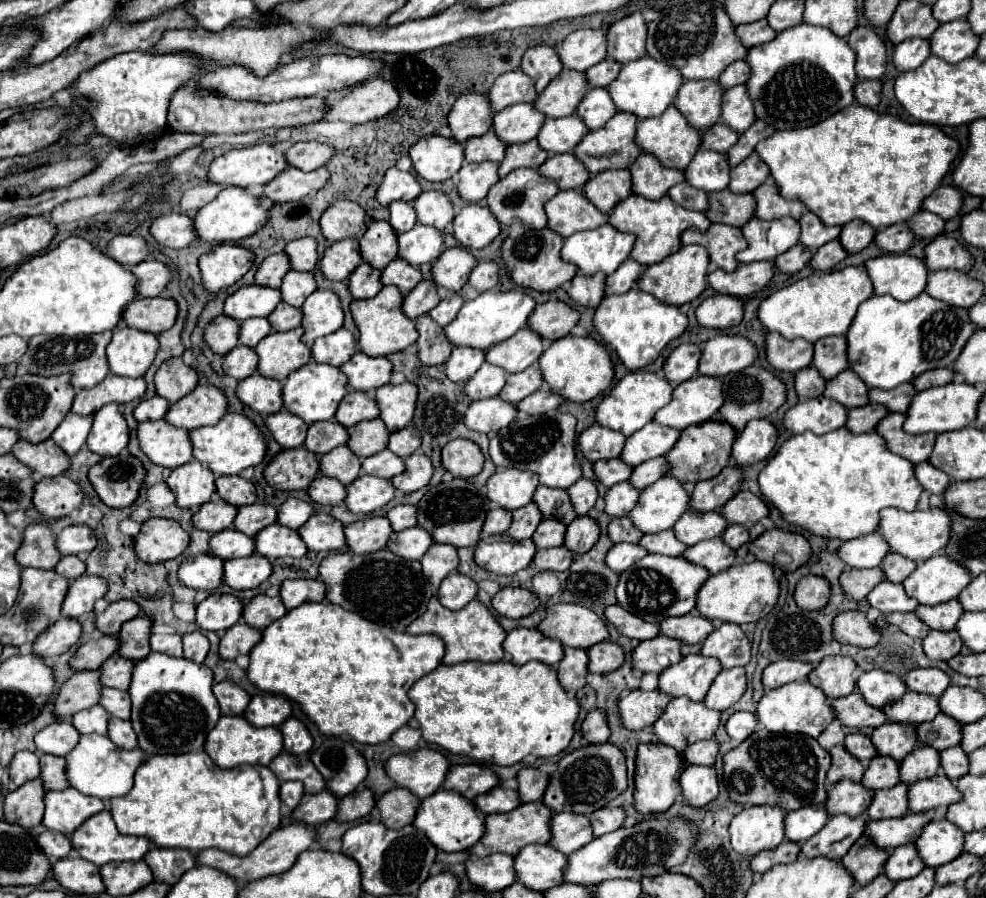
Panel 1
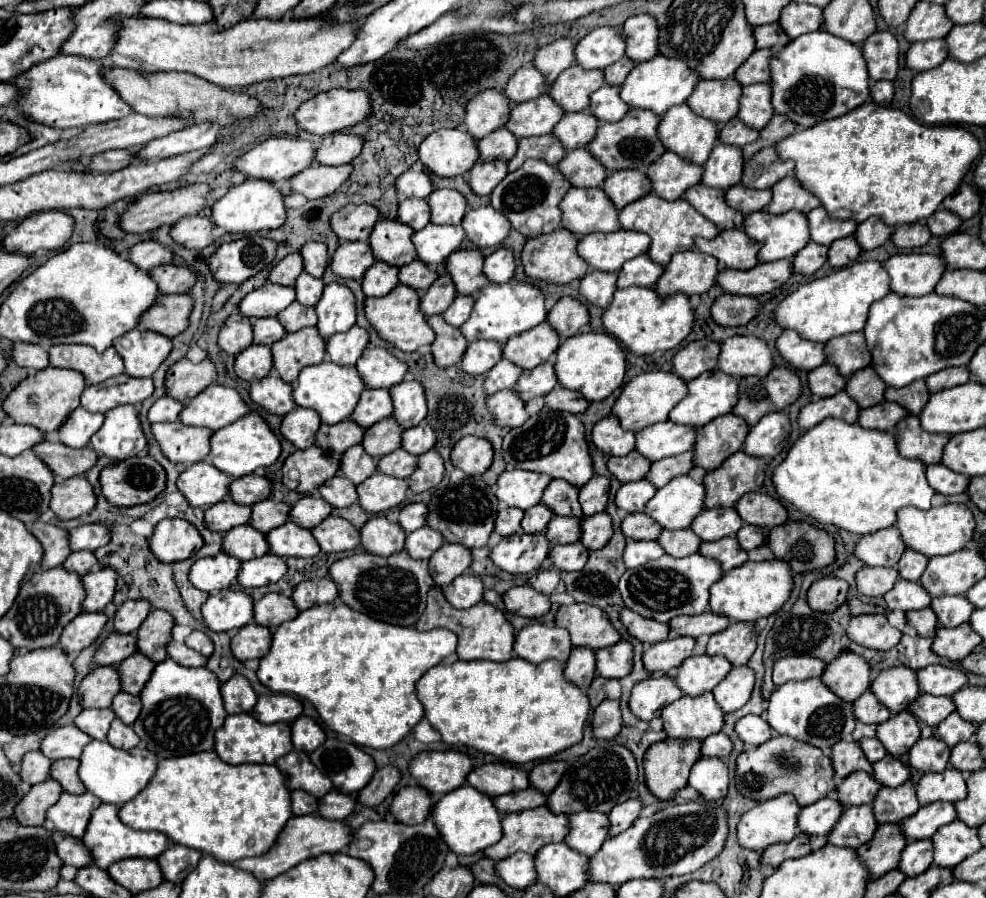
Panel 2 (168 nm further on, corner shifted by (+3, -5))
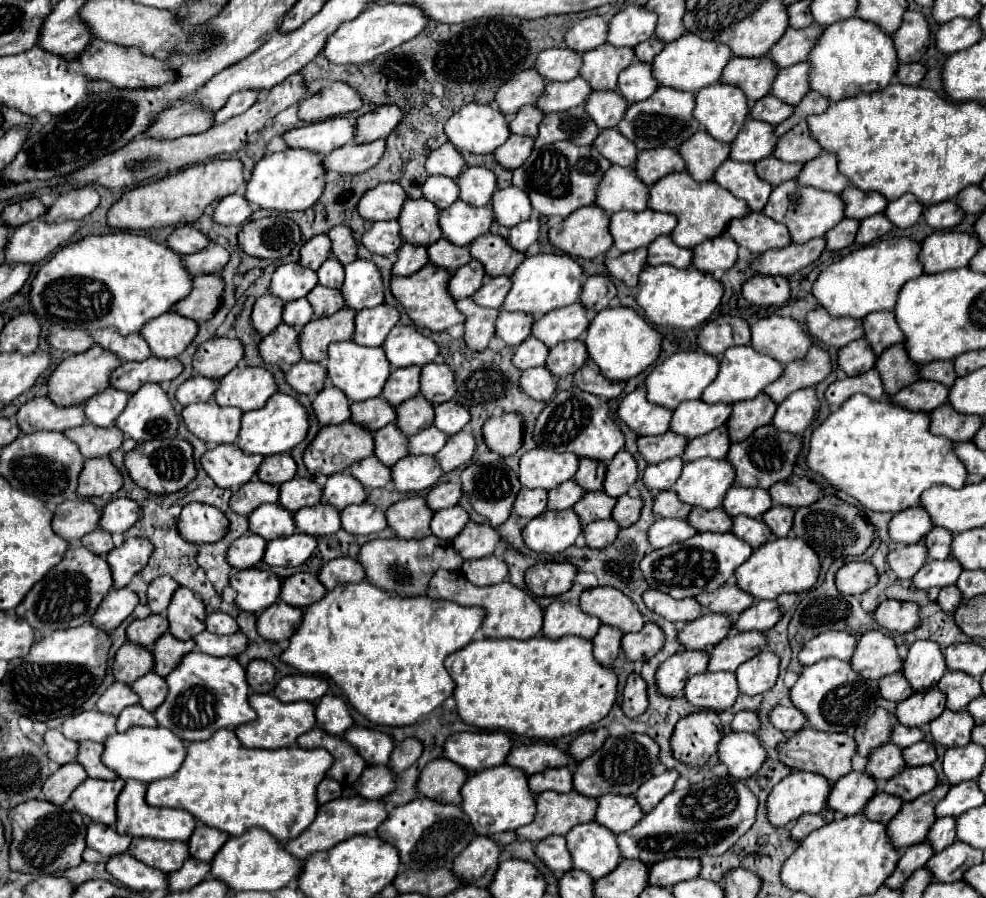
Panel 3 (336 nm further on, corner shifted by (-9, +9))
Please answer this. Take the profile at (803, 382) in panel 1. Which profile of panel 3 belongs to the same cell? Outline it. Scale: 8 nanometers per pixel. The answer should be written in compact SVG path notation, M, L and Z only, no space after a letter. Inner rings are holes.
M865 338L855 340L839 350L839 368L843 368L847 376L857 376L871 370L875 362L877 356Z

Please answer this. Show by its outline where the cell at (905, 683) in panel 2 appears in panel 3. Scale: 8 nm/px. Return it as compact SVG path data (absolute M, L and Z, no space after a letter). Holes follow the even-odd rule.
M917 640L909 646L909 654L905 658L903 674L913 686L915 692L923 692L933 688L941 676L945 674L945 656L937 642L931 640Z

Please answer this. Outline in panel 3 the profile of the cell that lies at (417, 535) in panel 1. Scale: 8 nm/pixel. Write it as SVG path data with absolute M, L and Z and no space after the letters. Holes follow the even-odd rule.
M451 506L433 514L431 530L441 540L451 540L465 528L467 522L469 522L469 514L461 506Z

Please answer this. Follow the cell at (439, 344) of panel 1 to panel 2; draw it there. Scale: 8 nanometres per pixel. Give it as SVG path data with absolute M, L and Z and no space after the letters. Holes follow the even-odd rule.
M429 316L427 322L435 332L435 340L431 344L435 364L441 368L455 366L467 348L467 340L459 332L459 328L449 326L441 316Z

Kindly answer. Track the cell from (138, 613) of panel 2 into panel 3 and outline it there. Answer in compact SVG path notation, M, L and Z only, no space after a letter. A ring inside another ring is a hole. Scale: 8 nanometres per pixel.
M161 576L149 584L149 608L153 614L165 614L167 606L171 602L173 592L179 588L179 584L171 576Z

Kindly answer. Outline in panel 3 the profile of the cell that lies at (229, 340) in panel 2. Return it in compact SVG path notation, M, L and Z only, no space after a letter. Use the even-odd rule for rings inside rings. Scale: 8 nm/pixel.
M265 294L265 296L257 298L253 314L251 314L253 328L261 336L267 336L269 332L273 332L281 324L283 306L285 306L285 302L281 298L277 298L277 296L273 296L273 294Z

